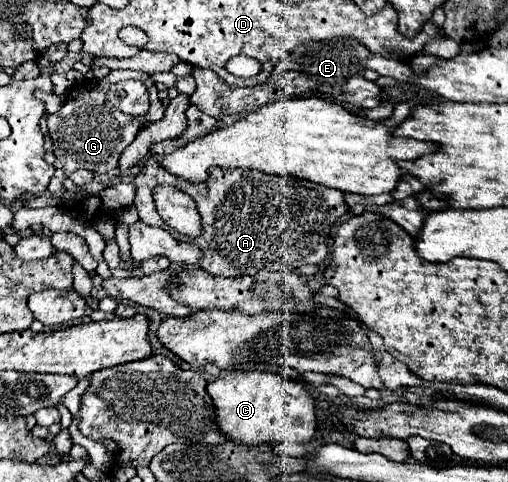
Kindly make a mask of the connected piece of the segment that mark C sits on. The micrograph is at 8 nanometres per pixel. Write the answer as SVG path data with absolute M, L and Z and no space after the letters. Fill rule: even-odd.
M226 372L206 386L214 408L216 426L232 442L244 446L284 442L304 444L314 438L316 432L316 406L314 398L304 390L304 384L288 382L278 372Z

